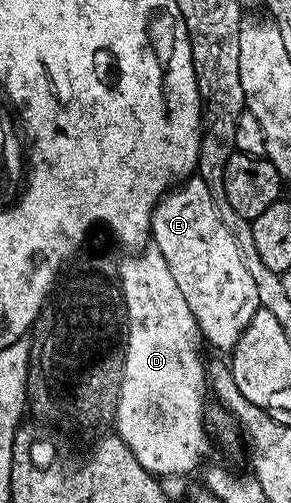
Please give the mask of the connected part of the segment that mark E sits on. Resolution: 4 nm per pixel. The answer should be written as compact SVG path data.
M190 176L177 188L171 189L158 203L158 207L154 209L154 215L150 221L150 232L153 245L158 246L164 260L168 262L173 279L176 280L177 287L181 289L181 293L185 297L185 303L188 304L195 316L201 337L207 343L210 341L218 350L233 351L244 328L248 328L252 316L256 316L256 312L260 308L258 293L256 292L256 283L252 281L252 275L244 269L244 260L240 256L240 248L236 244L232 232L217 215L212 195L205 186L204 180L199 176Z

